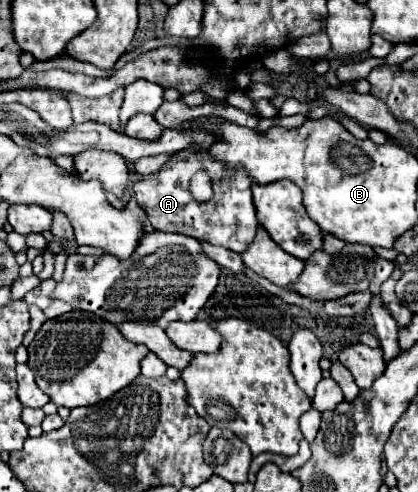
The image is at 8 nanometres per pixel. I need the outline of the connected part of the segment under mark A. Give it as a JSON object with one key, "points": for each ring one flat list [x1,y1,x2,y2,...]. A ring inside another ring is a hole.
{"points":[[187,149,175,153,157,173,143,175,143,179,139,179,133,185,133,191,137,195,139,207,147,213,151,225,157,231,183,233,207,241,211,245,221,245,235,253,243,253,253,241,259,225,251,197,251,183,253,177,249,177,249,173,243,167,231,171,223,161,209,157,209,153,205,151,189,153],[199,169,207,169,213,179,215,195,209,203,197,203,189,191,189,175]]}

